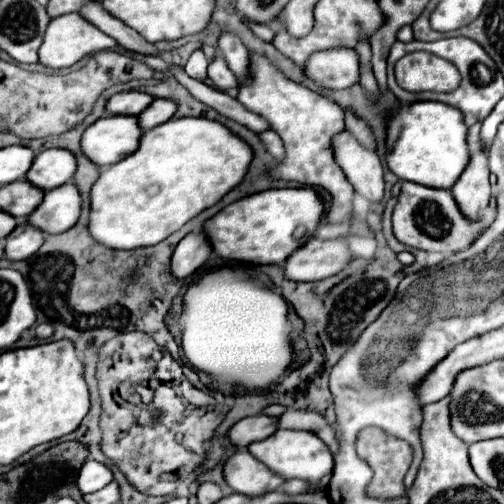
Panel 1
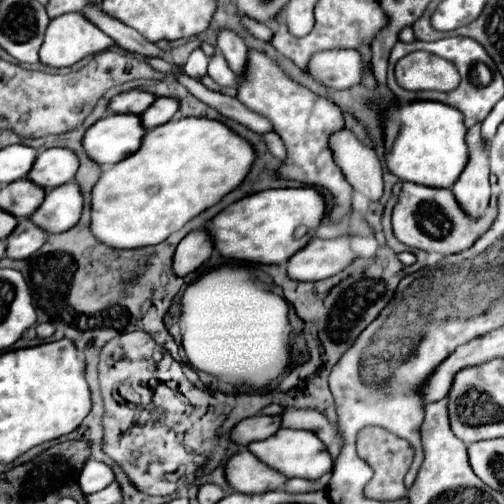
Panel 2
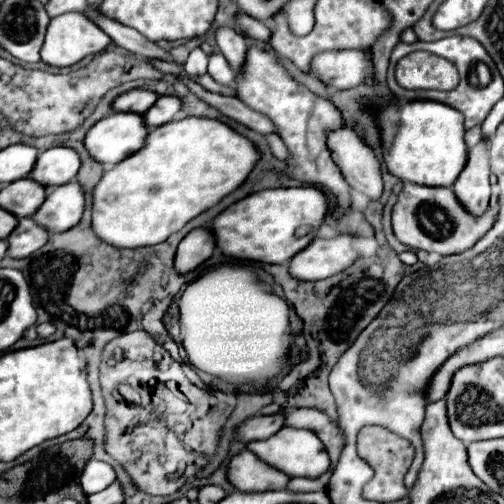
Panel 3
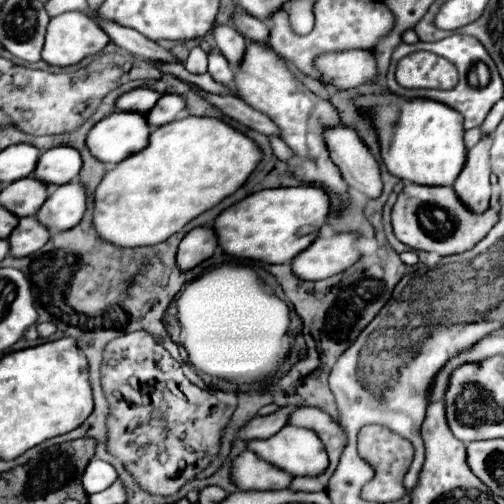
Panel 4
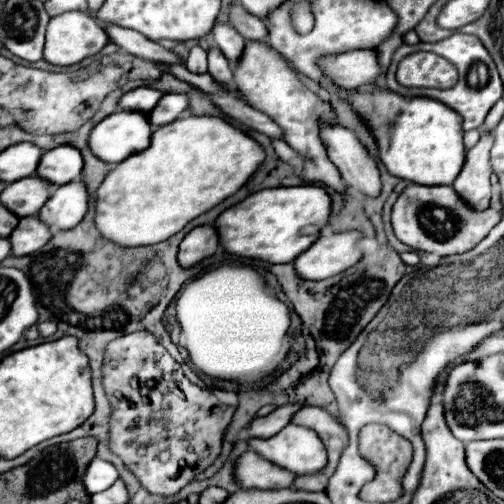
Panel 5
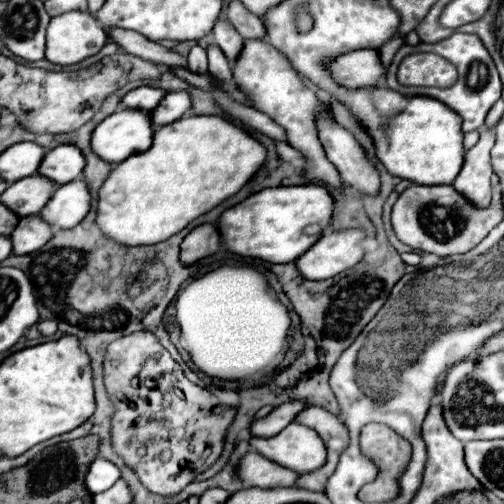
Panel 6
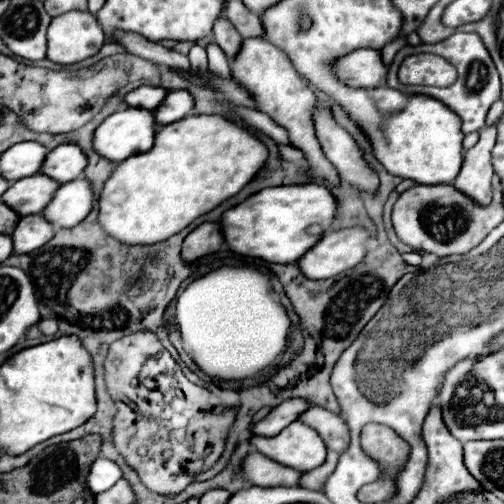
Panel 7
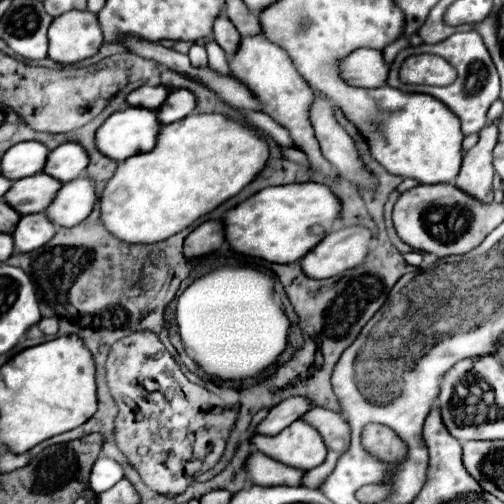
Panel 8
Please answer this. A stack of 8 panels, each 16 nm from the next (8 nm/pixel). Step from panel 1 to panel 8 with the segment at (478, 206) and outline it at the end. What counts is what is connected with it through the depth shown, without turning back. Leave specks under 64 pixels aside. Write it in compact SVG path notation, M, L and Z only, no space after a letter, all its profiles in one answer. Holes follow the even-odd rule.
M496 124L482 128L478 144L464 154L460 174L454 180L456 188L470 194L482 204L492 202L492 176L494 176L492 148L496 146L496 138L498 138Z

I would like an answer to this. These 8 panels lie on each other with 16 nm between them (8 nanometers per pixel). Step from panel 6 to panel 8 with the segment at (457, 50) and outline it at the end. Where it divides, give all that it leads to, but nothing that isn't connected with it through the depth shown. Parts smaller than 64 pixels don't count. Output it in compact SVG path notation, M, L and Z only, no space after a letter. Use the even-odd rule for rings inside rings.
M458 32L458 34L452 34L450 38L438 42L438 44L420 44L420 46L408 46L404 48L402 52L398 52L398 56L394 58L392 66L390 66L390 74L388 74L388 86L392 88L398 88L402 92L418 92L418 94L430 94L434 98L438 98L440 102L444 102L462 122L462 132L464 134L472 134L472 132L478 132L486 126L486 112L490 108L490 104L494 100L498 100L500 96L500 80L498 80L498 72L496 72L496 66L492 64L492 58L488 56L488 50L480 38L478 32ZM422 52L430 52L430 54L438 54L442 56L444 60L448 60L450 64L456 66L458 70L458 78L454 84L446 86L446 88L412 88L412 86L406 86L398 80L398 70L400 70L400 64L402 60L406 60L408 56L412 54L422 54Z

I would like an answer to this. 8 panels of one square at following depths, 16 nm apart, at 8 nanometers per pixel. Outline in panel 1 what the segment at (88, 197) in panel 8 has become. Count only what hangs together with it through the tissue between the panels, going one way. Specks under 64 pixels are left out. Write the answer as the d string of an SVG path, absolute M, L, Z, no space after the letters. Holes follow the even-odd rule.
M72 182L44 192L40 206L26 216L30 224L36 224L46 234L66 232L76 224L80 216L80 194Z

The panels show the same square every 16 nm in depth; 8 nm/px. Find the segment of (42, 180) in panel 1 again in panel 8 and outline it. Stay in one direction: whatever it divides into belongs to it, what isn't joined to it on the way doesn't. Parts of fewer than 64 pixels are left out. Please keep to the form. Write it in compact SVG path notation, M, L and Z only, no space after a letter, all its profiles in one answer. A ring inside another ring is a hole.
M68 142L48 154L48 160L46 160L42 172L56 178L62 184L66 184L66 182L82 176L86 166L88 166L88 154L84 150L80 150L78 144Z

